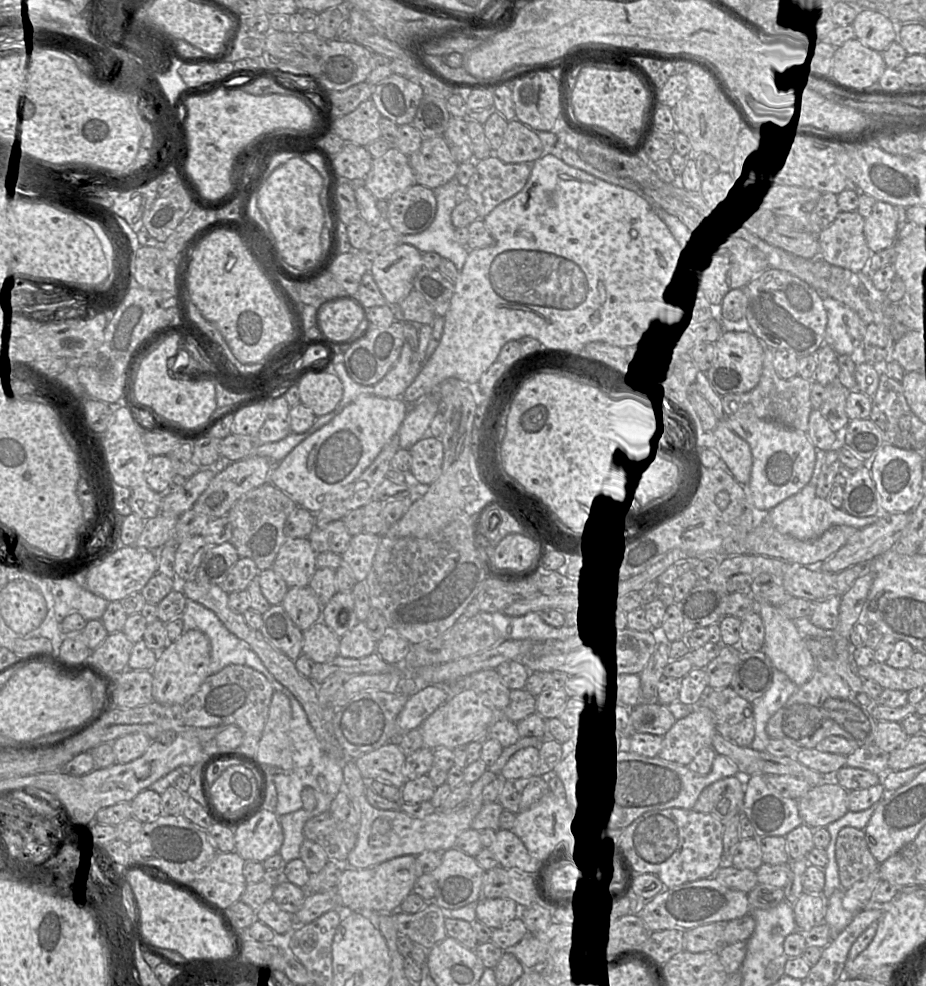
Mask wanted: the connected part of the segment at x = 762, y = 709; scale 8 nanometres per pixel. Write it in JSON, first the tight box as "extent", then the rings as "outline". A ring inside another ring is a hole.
{"extent":[750,673,797,751],"outline":[[[785,673],[776,675],[770,689],[760,698],[751,702],[755,720],[755,736],[750,747],[754,750],[764,751],[770,737],[766,732],[769,719],[783,707],[788,699],[796,692],[797,687]]]}

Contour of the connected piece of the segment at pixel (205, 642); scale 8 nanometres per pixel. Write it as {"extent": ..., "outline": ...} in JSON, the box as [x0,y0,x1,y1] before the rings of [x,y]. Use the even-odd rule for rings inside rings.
{"extent":[151,630,211,704],"outline":[[[185,630],[175,641],[158,653],[151,673],[153,701],[161,704],[180,704],[197,692],[209,676],[211,645],[208,637],[199,630]]]}

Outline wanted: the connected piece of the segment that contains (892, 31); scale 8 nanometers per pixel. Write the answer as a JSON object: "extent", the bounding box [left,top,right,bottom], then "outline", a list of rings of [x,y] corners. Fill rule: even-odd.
{"extent":[852,9,897,52],"outline":[[[858,9],[852,26],[856,38],[877,52],[883,52],[897,40],[897,24],[874,10]]]}

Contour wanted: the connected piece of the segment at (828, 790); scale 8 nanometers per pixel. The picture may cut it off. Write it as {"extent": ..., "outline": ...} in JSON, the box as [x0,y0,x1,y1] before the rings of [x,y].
{"extent":[798,780,849,828],"outline":[[[833,780],[814,786],[798,801],[803,824],[812,828],[826,827],[843,817],[848,811],[849,791]]]}

